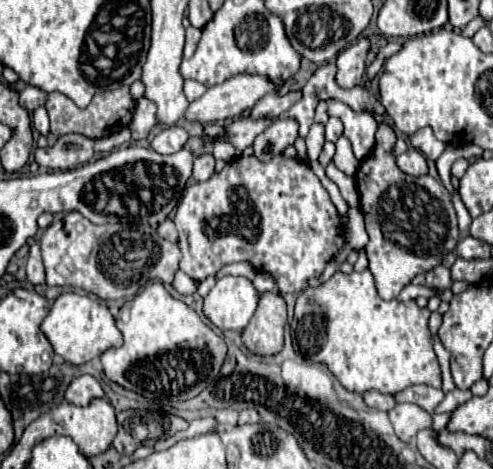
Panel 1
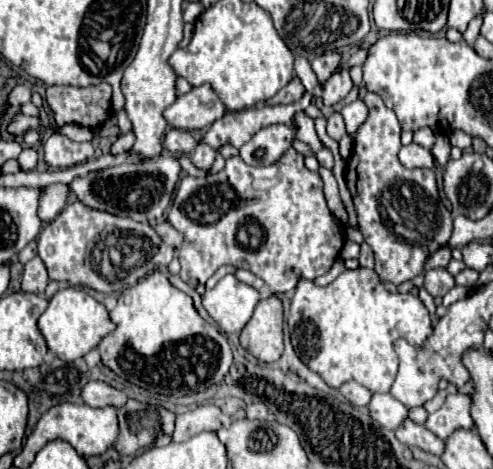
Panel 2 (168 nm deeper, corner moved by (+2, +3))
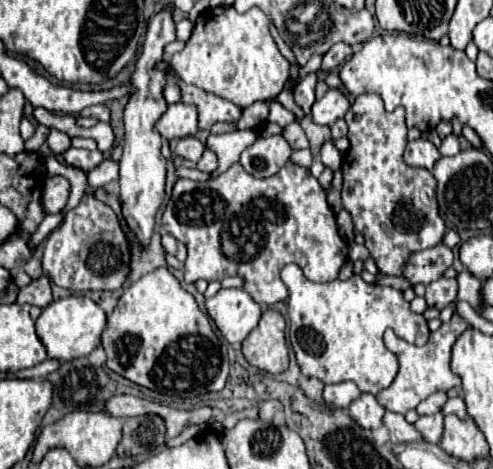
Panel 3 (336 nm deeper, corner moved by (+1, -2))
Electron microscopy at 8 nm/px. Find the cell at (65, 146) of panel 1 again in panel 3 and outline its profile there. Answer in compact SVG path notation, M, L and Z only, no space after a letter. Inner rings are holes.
M69 147L69 149L63 153L63 161L65 161L67 165L79 167L79 169L83 169L83 171L91 171L91 169L95 169L97 165L101 165L103 153L101 153L101 151L87 151L87 149Z

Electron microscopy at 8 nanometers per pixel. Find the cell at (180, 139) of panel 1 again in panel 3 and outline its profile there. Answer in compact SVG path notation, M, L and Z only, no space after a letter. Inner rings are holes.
M185 137L185 139L179 139L177 147L175 147L175 153L185 157L185 159L191 159L191 161L199 161L201 155L205 151L205 143L201 143L199 139L195 137Z

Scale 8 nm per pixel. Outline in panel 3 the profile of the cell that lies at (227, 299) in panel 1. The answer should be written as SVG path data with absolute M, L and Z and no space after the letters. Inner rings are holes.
M219 289L215 297L205 301L205 307L221 335L231 345L241 343L261 319L261 305L243 289Z

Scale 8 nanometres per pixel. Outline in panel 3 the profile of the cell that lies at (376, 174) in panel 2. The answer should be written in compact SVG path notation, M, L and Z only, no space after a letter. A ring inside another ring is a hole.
M363 93L355 99L355 103L349 107L345 121L349 125L349 143L351 147L343 155L343 189L341 189L341 201L343 209L351 213L355 231L363 235L365 247L369 249L371 257L375 259L379 271L383 275L401 275L405 261L409 253L423 251L429 247L435 247L441 243L445 235L445 223L439 217L437 199L435 199L435 177L427 169L417 169L405 165L401 157L401 149L407 145L407 125L405 125L405 111L385 111L383 101L379 95Z

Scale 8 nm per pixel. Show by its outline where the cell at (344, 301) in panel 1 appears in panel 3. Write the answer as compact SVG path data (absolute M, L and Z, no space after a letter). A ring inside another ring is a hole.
M291 263L281 271L281 279L289 289L289 321L291 347L301 373L317 377L325 385L353 381L363 393L379 393L395 379L395 355L383 345L383 329L393 329L399 339L425 345L429 327L423 315L409 309L403 293L393 287L365 283L359 275L347 281L313 283L305 279L299 265Z

